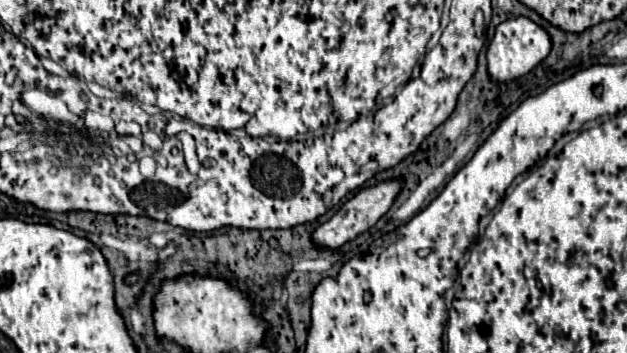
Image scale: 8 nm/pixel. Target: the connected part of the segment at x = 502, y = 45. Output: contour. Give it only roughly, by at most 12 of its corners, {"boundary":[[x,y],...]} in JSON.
{"boundary":[[508,18],[488,44],[492,82],[528,74],[550,52],[530,18]]}

